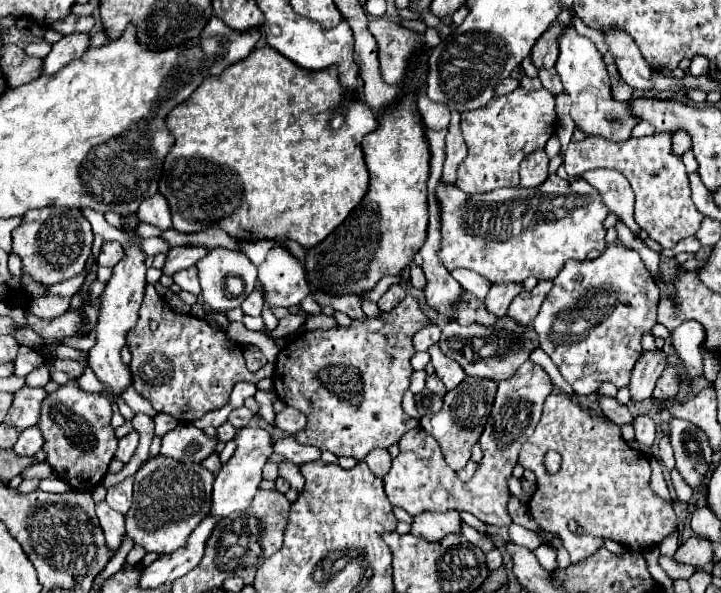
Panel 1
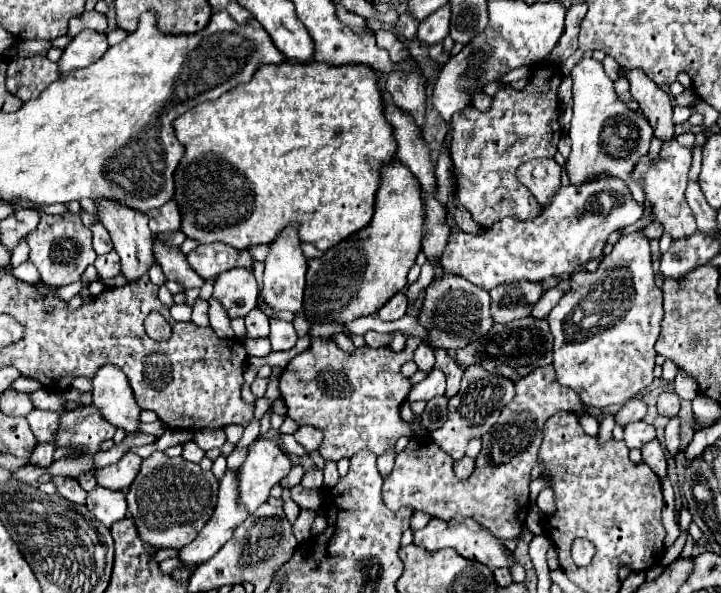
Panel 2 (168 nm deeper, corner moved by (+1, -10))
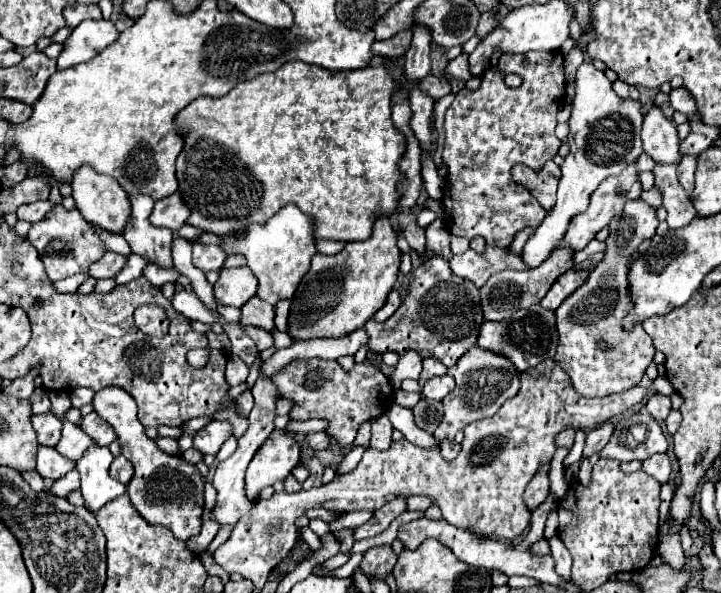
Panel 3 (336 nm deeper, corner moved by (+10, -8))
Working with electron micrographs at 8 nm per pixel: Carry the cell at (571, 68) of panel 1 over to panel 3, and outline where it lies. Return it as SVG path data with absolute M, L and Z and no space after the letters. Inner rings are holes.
M583 62L577 70L577 94L573 100L573 112L569 120L569 146L571 152L561 164L561 180L557 190L557 204L547 214L543 224L535 230L535 234L523 246L521 258L529 268L541 266L563 240L567 226L573 216L581 214L589 206L589 196L597 186L607 178L621 174L625 166L633 164L641 148L641 124L643 112L639 100L623 100L615 94L607 76L597 70L591 62Z

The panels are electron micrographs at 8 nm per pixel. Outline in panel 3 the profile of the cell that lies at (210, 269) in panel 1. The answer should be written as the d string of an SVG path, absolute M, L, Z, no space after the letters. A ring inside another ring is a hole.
M243 266L243 268L229 268L221 270L221 276L217 280L215 298L227 306L241 308L249 298L257 294L257 278L255 274Z

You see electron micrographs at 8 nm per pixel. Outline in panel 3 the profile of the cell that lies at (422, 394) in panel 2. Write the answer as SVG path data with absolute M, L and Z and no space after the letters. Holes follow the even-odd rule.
M425 358L423 360L423 372L421 372L419 384L423 386L429 378L441 376L441 374L447 374L447 366L443 366L443 362L437 362L437 358Z

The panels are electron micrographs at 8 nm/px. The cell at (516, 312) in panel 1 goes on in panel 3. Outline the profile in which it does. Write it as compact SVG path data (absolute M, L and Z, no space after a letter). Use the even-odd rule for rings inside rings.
M581 268L561 274L561 278L557 278L557 282L551 286L547 296L541 300L541 306L557 310L561 306L561 302L587 280L587 276L589 276L589 270L581 270Z

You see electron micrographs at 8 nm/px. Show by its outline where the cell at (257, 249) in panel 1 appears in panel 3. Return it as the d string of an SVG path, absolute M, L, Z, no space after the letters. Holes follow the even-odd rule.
M193 244L193 266L197 266L203 272L221 270L225 258L227 258L227 254L221 250L221 246Z

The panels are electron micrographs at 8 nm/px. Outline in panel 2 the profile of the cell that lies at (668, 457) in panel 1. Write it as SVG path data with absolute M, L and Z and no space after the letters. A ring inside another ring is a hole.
M672 418L668 422L668 426L666 426L666 432L664 432L664 446L666 446L666 450L668 450L670 456L676 456L676 452L678 452L678 444L680 444L678 426L680 426L680 420Z

